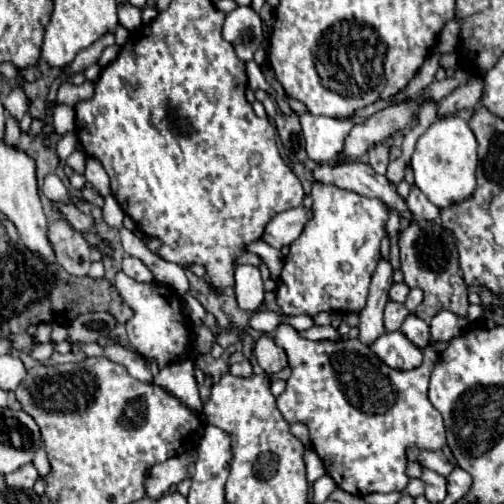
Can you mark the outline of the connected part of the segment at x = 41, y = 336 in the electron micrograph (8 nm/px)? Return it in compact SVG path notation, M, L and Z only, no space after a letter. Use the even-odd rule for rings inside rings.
M42 323L39 324L37 330L33 336L33 340L36 344L45 344L51 342L52 324Z

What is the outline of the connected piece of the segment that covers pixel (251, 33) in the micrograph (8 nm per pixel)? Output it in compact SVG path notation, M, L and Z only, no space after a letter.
M238 6L226 14L222 36L236 50L236 56L244 62L254 58L254 52L266 42L262 20L250 6Z

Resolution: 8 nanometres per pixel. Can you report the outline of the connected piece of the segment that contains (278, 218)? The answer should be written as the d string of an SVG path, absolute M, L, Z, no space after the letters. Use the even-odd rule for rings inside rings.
M302 206L280 212L266 224L262 240L266 244L270 244L272 248L290 246L300 236L300 232L302 232L308 218L310 218L310 212L304 210Z

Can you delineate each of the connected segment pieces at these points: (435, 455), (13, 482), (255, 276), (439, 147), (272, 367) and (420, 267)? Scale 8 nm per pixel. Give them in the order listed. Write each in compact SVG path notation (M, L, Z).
M408 450L408 460L420 462L424 468L434 470L442 476L448 476L456 466L442 454L442 450L436 452L420 452L420 450Z
M24 464L24 468L18 468L12 474L6 474L6 484L12 488L32 488L38 480L38 472L34 464Z
M238 266L234 272L234 292L238 306L242 310L258 310L260 304L264 302L264 288L262 288L262 278L260 270L256 266Z
M446 116L430 124L430 128L418 138L416 150L412 154L412 168L416 176L416 186L428 196L438 208L448 208L468 200L476 188L476 164L478 164L478 144L466 120L460 116Z
M262 334L254 342L254 356L266 374L276 374L288 366L286 352L268 334Z
M412 220L406 230L398 236L400 260L404 282L410 288L424 290L424 302L418 306L416 316L430 322L440 310L450 310L458 316L466 316L468 310L468 288L460 274L460 258L456 252L456 240L440 220Z

